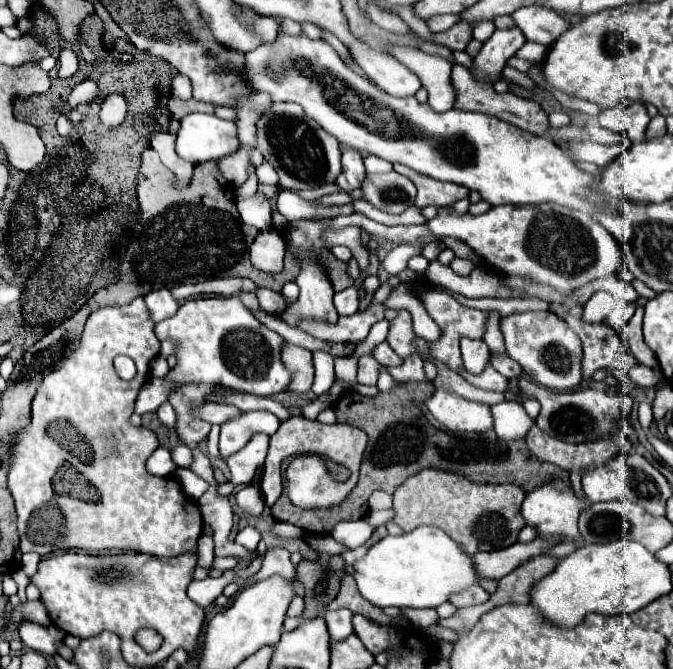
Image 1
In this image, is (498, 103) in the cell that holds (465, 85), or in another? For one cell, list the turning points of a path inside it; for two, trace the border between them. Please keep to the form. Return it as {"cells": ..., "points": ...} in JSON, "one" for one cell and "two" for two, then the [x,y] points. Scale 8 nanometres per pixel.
{"cells":"one","points":[[482,93]]}

